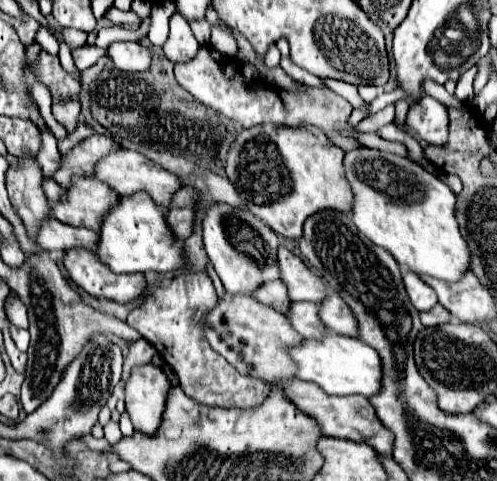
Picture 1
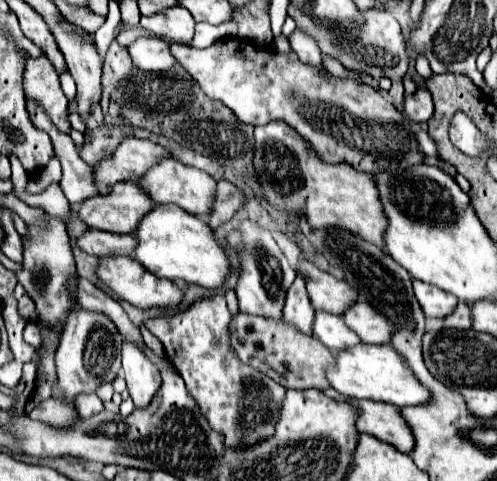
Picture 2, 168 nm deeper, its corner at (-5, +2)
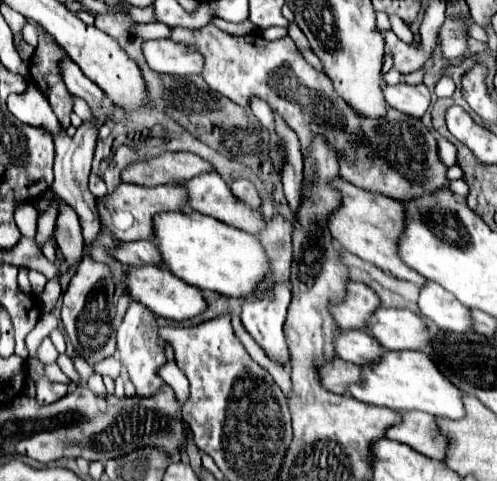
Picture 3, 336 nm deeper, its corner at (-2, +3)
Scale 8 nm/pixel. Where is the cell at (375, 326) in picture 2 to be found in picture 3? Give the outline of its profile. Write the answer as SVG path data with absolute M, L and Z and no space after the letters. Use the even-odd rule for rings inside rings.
M379 307L367 321L367 333L371 333L387 351L425 349L431 343L423 317L409 309Z

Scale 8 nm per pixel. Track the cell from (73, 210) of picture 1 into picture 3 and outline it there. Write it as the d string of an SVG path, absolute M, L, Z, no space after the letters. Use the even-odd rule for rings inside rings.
M121 183L113 195L107 195L97 201L101 223L111 229L111 233L121 241L139 241L153 239L153 217L163 211L183 211L189 203L189 193L181 185L159 185L159 187L141 187L131 183Z

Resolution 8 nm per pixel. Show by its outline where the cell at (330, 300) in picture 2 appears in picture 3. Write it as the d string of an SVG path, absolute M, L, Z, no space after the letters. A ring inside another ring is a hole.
M347 283L347 295L343 303L333 305L331 315L341 329L365 329L365 317L379 307L377 293L365 283Z

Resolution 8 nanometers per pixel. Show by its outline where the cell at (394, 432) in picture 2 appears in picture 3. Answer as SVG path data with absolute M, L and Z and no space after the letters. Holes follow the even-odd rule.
M407 411L401 413L403 421L387 431L387 437L399 443L413 447L415 451L431 457L431 459L445 459L449 441L441 433L437 419L429 413L421 411Z

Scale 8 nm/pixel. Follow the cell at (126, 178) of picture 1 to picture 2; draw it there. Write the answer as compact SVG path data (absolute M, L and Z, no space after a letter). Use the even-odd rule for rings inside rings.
M162 158L162 162L156 162L156 166L152 166L146 172L146 176L142 176L136 184L140 188L144 188L144 192L156 204L176 204L182 210L196 214L196 216L206 216L214 204L216 180L212 176L208 176L206 172L192 168L192 166L184 166L182 162L178 162L174 158Z

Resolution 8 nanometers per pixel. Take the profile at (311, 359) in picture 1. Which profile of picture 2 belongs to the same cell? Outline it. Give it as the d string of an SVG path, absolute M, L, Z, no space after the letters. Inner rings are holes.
M356 344L348 350L336 352L336 362L328 366L326 378L332 388L350 398L370 398L378 402L390 402L396 406L416 406L428 402L428 390L414 378L404 360L390 344Z

